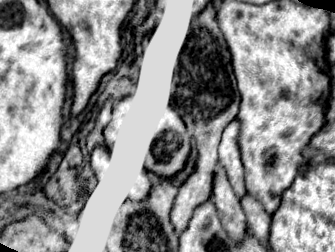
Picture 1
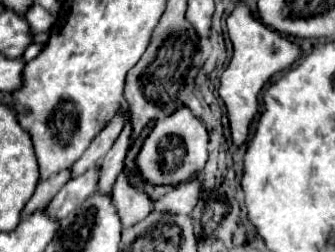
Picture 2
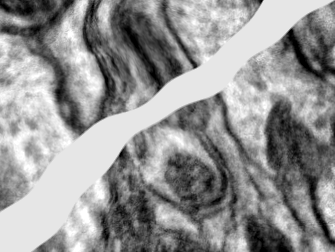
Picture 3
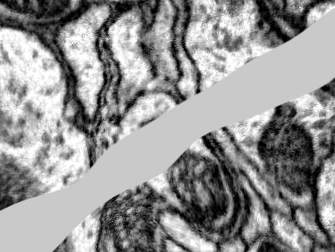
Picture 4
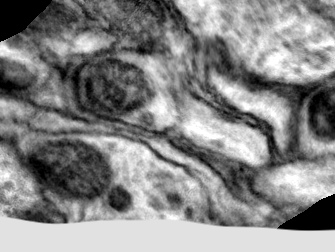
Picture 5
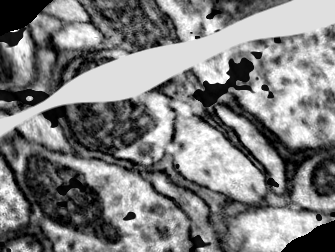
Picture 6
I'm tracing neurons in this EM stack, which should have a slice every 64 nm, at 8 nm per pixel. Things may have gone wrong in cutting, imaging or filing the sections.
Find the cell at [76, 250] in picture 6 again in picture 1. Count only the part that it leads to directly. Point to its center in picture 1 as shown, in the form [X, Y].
[281, 64]

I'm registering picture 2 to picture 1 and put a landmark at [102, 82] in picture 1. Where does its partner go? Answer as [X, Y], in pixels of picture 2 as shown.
[228, 109]

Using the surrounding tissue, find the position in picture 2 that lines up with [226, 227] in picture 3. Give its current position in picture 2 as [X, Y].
[117, 216]

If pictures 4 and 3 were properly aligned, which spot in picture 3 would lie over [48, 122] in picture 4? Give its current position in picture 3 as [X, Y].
[36, 109]

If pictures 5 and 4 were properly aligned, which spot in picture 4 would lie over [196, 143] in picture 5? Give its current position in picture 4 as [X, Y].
[161, 67]

